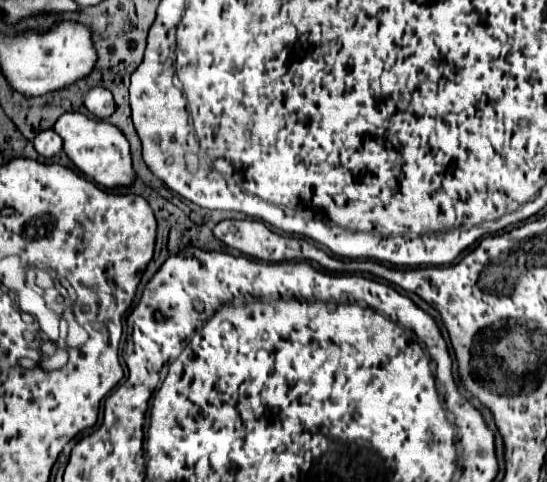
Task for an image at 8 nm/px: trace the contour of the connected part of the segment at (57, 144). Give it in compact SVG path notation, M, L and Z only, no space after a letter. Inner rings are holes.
M44 130L34 138L34 148L40 156L52 158L62 150L62 138L54 130Z

